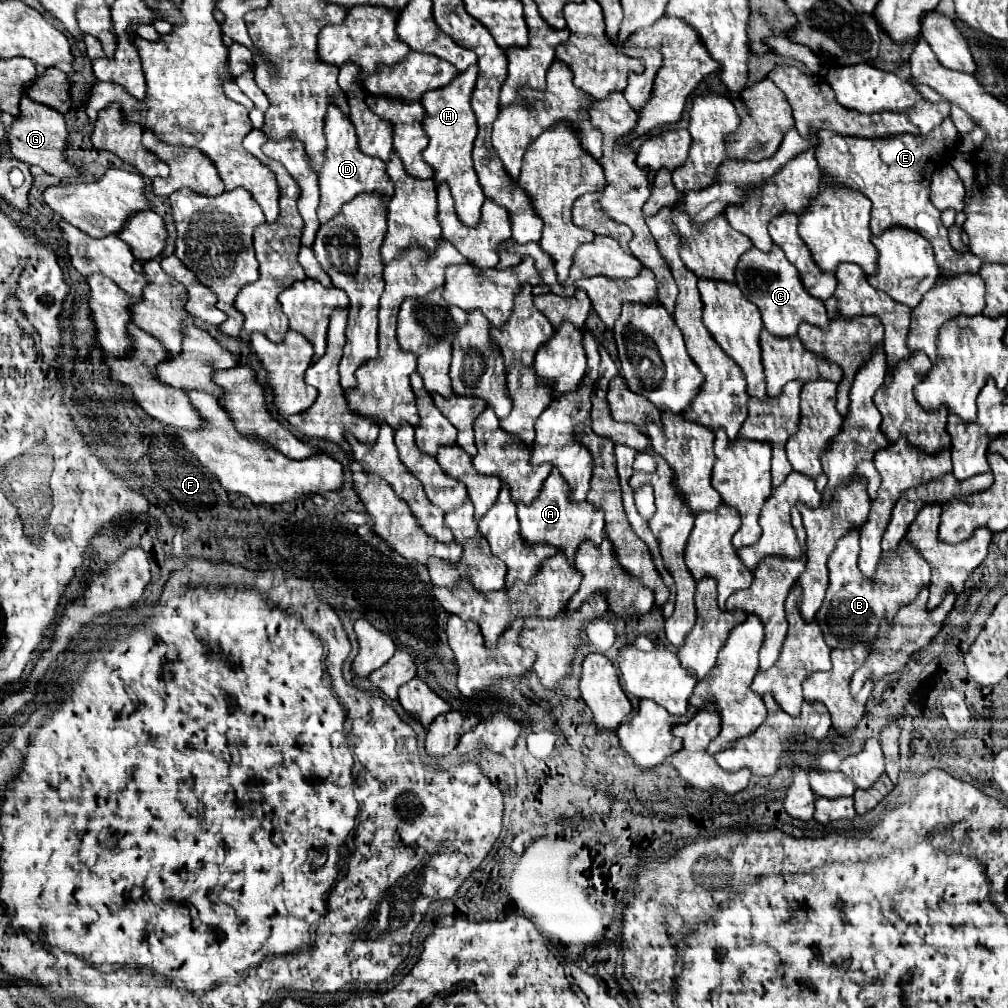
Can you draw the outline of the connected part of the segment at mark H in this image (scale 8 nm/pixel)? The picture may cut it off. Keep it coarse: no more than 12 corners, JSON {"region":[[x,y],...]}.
{"region":[[472,65],[428,91],[422,155],[450,185],[464,225],[486,199],[472,165]]}

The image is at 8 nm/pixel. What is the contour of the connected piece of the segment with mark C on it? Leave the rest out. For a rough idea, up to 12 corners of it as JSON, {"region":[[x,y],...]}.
{"region":[[778,245],[752,247],[736,285],[776,337],[802,321],[828,327],[826,307],[804,291]]}

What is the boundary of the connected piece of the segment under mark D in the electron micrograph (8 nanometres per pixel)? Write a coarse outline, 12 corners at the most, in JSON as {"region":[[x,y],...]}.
{"region":[[328,107],[318,219],[360,193],[394,195],[382,159],[356,147],[356,129]]}

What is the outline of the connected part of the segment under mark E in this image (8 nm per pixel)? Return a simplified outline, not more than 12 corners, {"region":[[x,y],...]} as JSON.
{"region":[[944,119],[926,135],[842,137],[816,159],[872,201],[872,229],[926,237],[940,273],[978,273],[956,253],[930,179],[956,145]]}

